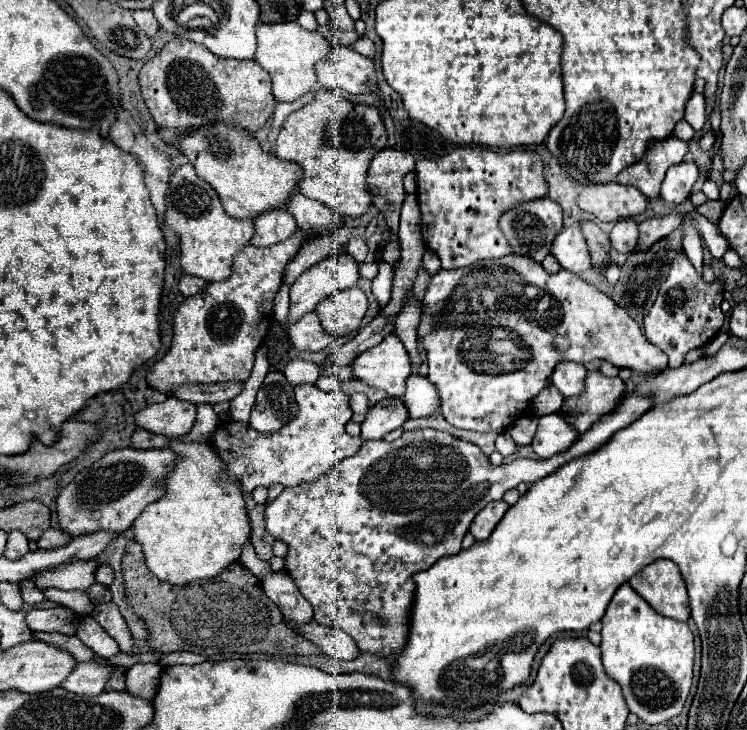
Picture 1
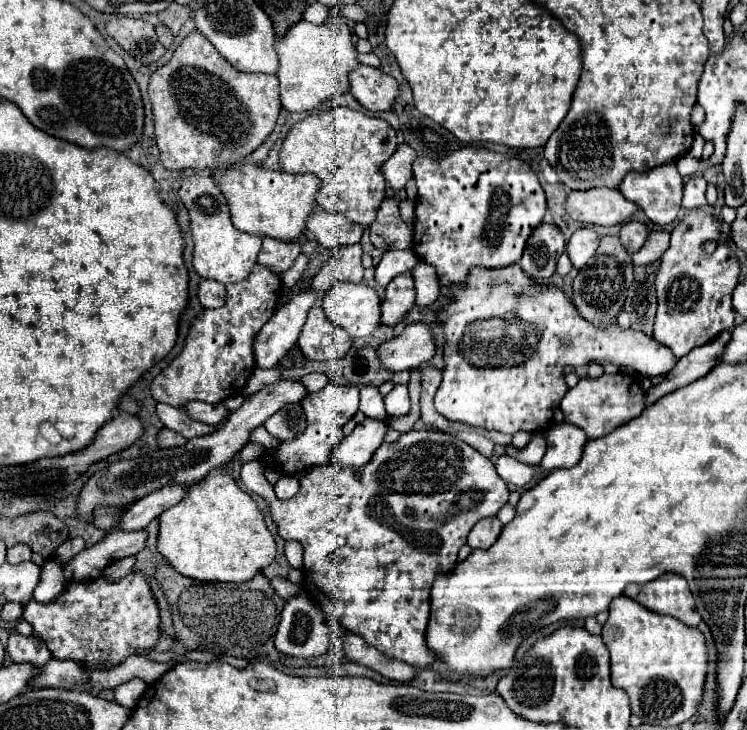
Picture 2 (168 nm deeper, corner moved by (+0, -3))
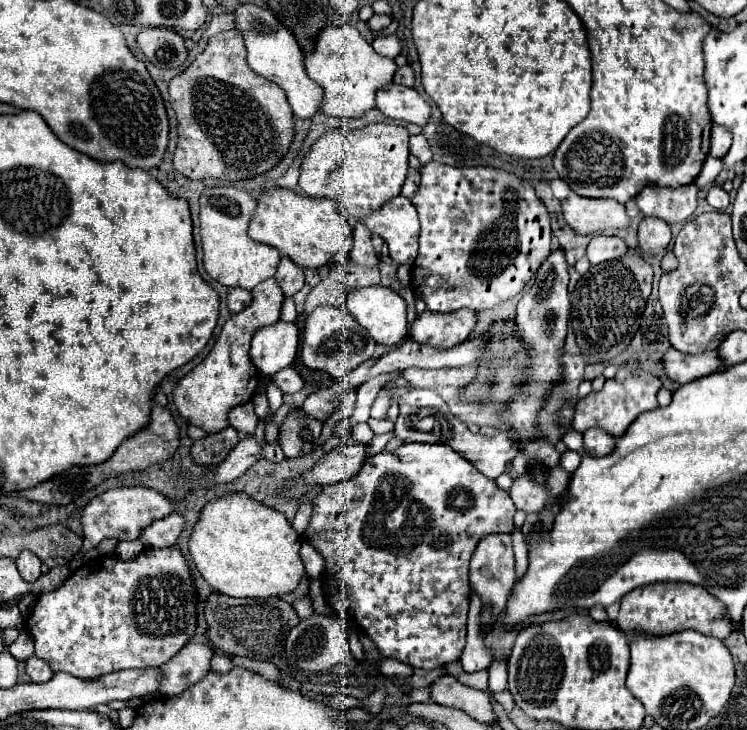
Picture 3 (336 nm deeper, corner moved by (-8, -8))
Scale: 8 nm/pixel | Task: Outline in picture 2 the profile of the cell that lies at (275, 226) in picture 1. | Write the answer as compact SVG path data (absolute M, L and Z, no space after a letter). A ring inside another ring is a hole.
M263 239L263 249L259 253L259 263L269 267L275 275L283 275L301 253L301 243L283 243L277 239Z

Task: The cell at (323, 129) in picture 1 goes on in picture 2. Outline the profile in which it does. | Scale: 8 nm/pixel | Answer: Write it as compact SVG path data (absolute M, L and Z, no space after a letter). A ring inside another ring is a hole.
M335 107L329 111L311 113L309 117L299 121L289 131L287 139L283 141L279 157L281 157L281 169L283 171L293 173L293 175L313 173L321 179L323 187L317 195L317 205L321 209L327 209L331 213L339 213L353 223L369 227L375 221L379 201L385 197L385 191L387 191L387 183L385 183L385 177L381 173L381 165L383 165L383 161L387 161L395 153L395 147L397 147L397 133L387 121L367 117L361 111L355 111L349 107Z

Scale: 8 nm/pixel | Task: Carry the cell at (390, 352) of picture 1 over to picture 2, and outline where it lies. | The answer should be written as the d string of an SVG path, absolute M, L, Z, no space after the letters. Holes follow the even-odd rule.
M421 321L409 323L401 335L387 341L379 349L381 363L395 373L427 363L433 359L433 355L435 355L435 337L429 325Z

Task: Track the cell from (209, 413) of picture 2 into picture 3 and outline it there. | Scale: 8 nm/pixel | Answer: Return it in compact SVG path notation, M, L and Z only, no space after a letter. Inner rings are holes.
M251 402L235 406L235 408L229 410L229 426L233 426L237 432L243 432L247 436L253 434L255 426L257 426L257 420L259 418L255 416Z

